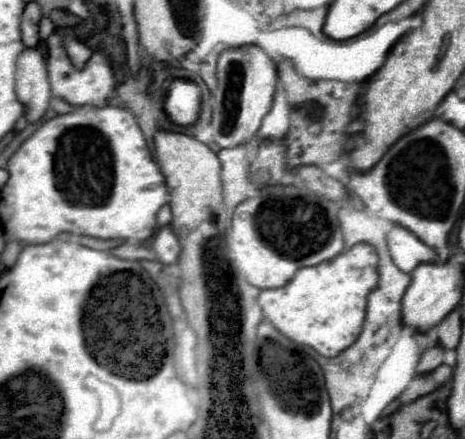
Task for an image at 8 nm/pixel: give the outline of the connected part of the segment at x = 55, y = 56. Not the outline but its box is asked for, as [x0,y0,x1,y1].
[46,20,116,106]

